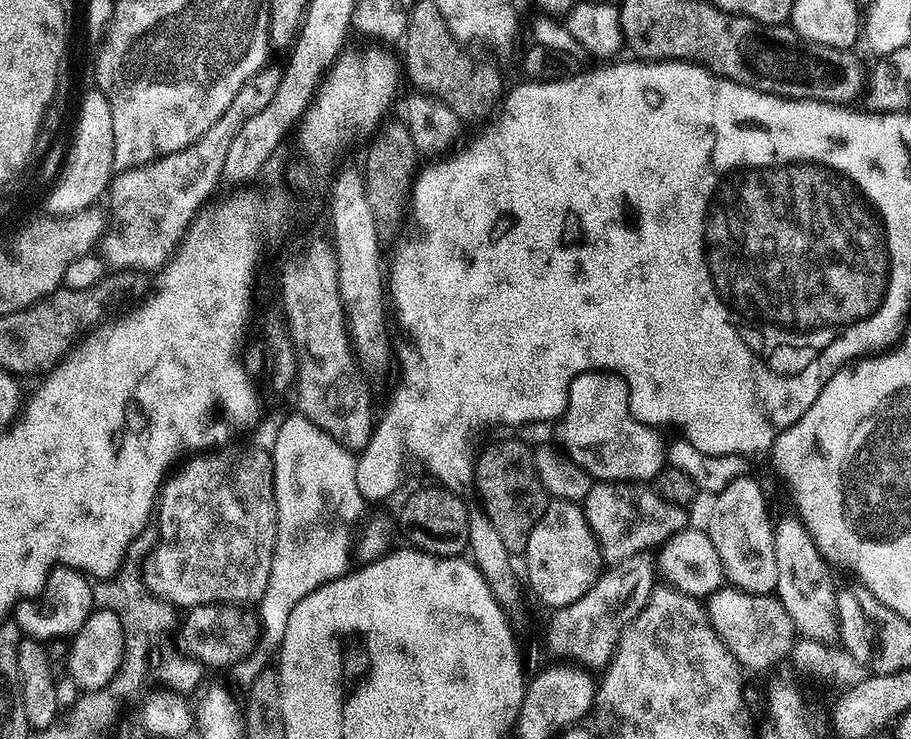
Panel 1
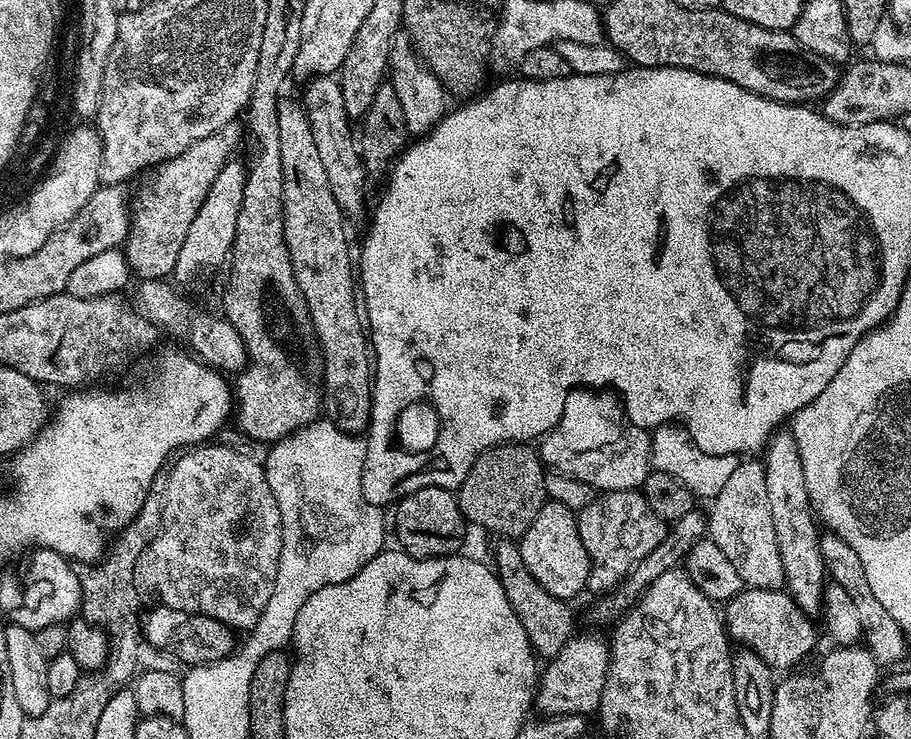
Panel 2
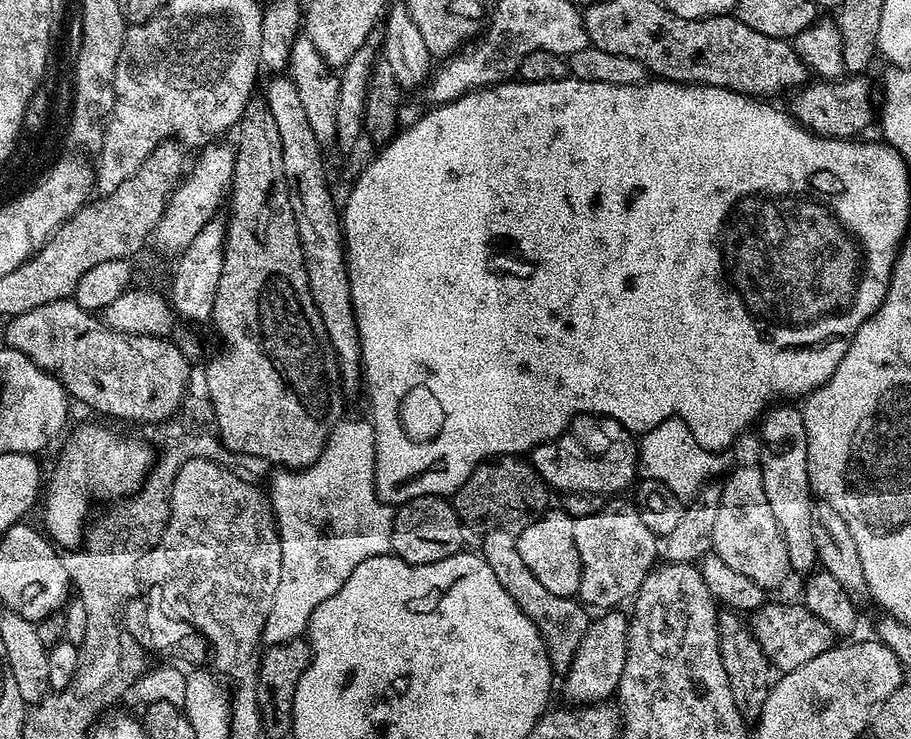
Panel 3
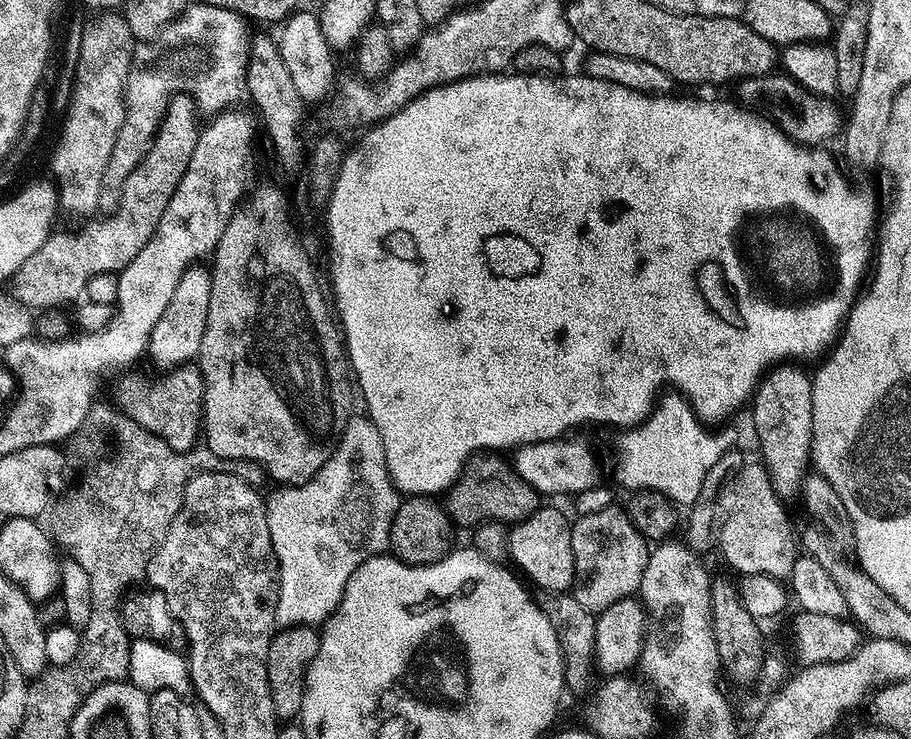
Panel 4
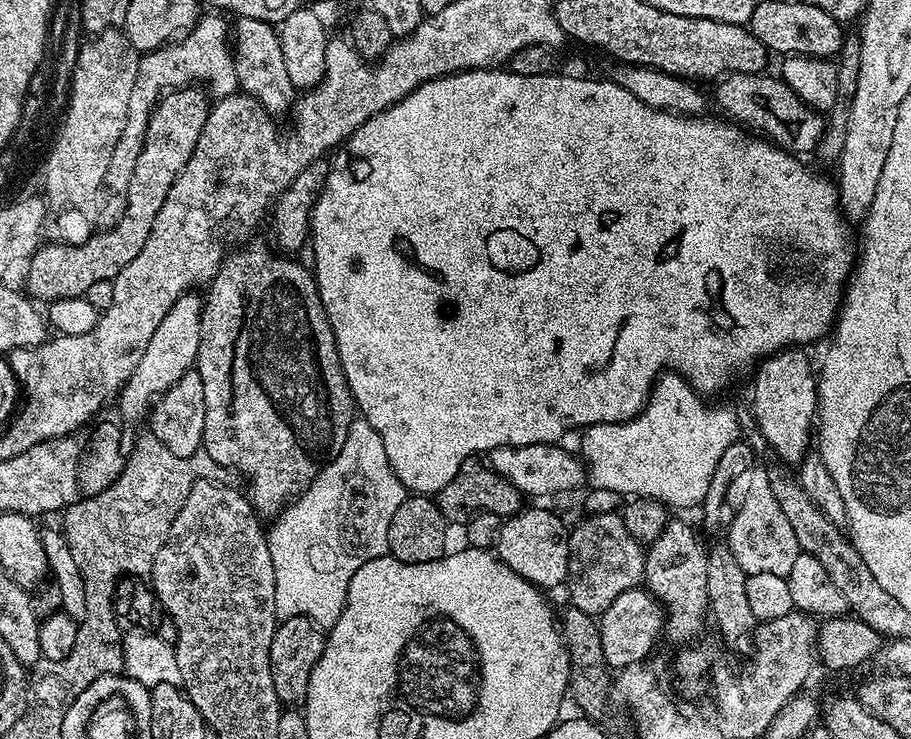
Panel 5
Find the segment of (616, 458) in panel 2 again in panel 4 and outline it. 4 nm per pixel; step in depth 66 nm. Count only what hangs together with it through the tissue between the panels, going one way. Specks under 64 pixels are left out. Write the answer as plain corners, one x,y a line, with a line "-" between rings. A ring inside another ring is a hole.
561,438
558,440
543,440
537,444
525,442
520,449
517,447
514,467
516,473
541,497
565,496
571,498
582,490
590,490
601,483
600,464
592,453
592,448
584,440
568,440
572,438

